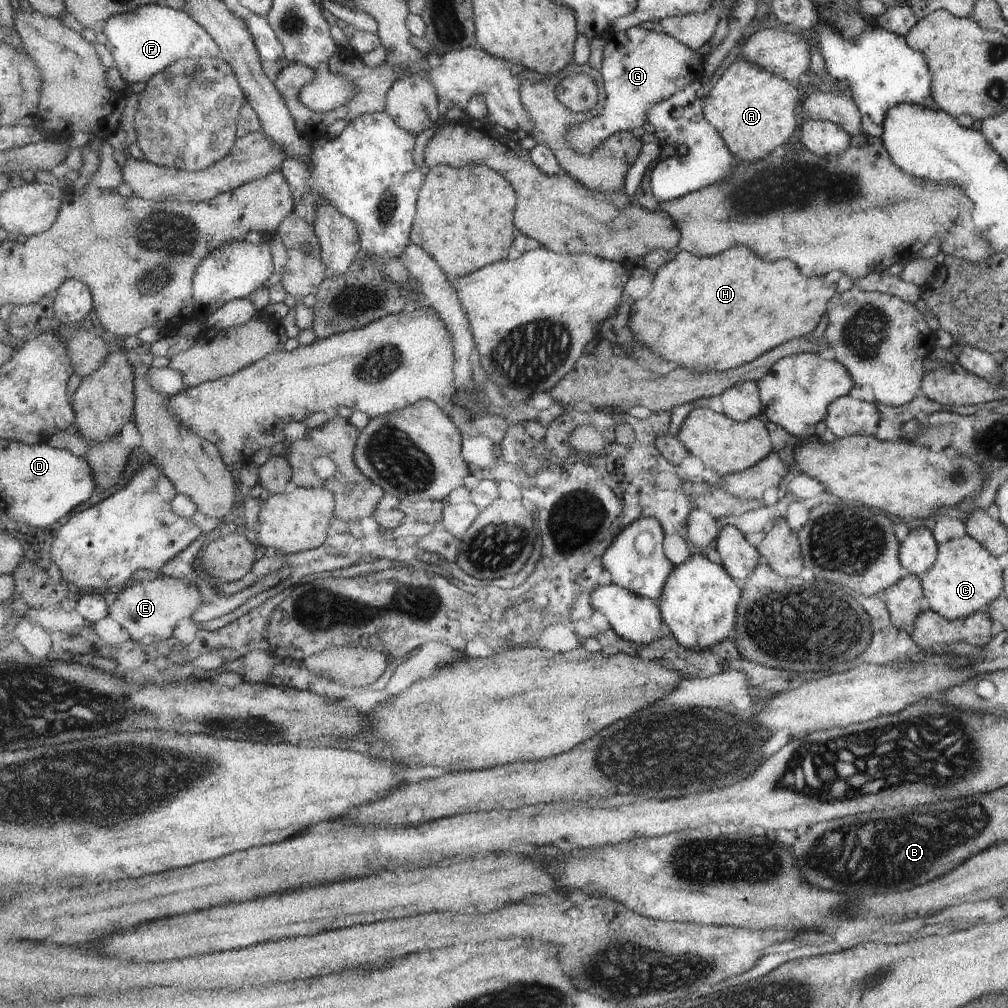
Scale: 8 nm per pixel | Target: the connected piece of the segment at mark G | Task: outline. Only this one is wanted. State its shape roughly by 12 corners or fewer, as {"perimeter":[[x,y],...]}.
{"perimeter":[[659,28],[613,32],[600,72],[605,110],[576,129],[591,156],[647,124],[651,106],[703,75]]}

